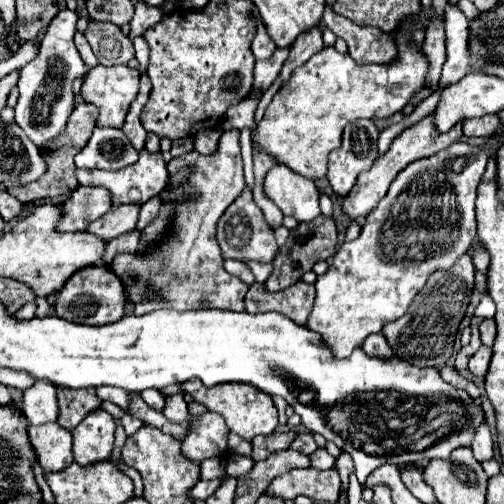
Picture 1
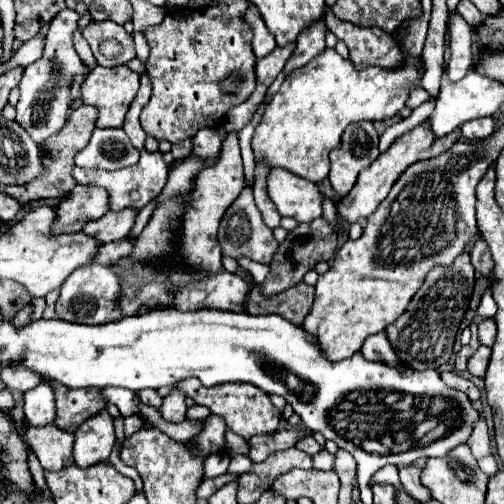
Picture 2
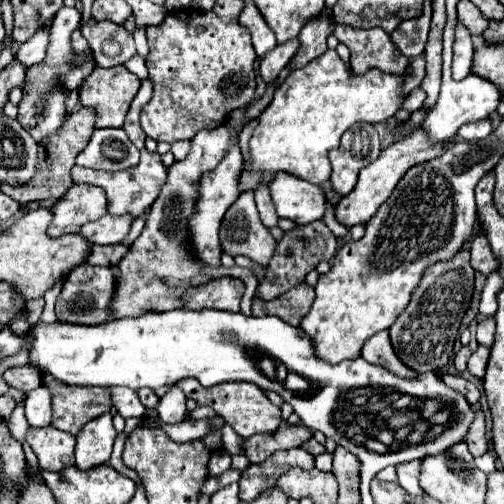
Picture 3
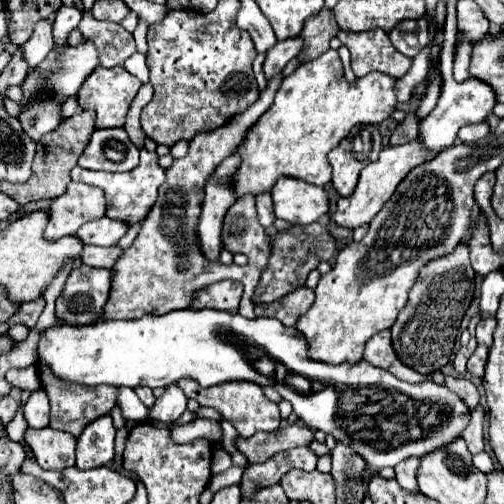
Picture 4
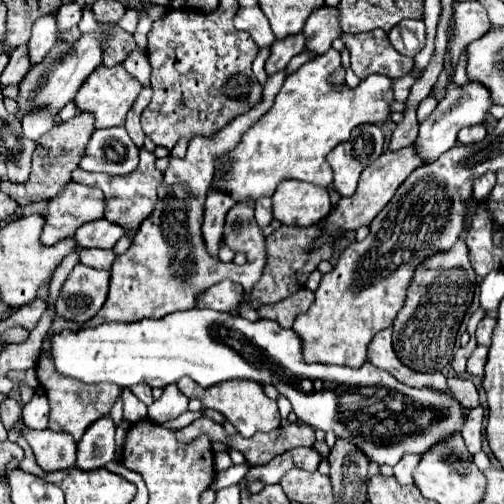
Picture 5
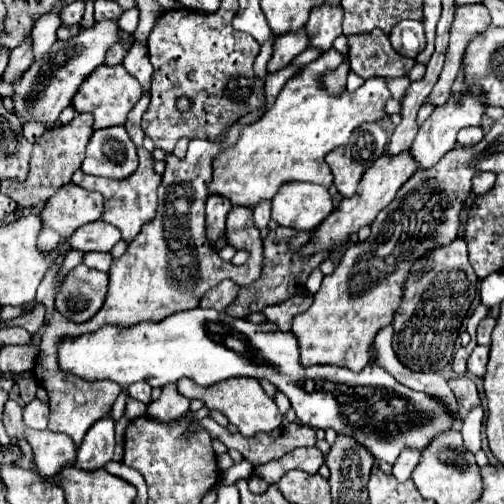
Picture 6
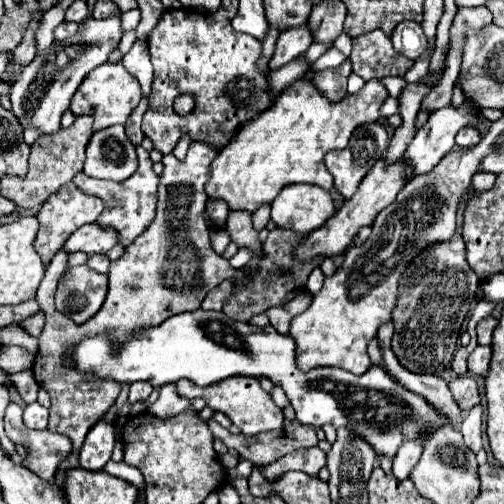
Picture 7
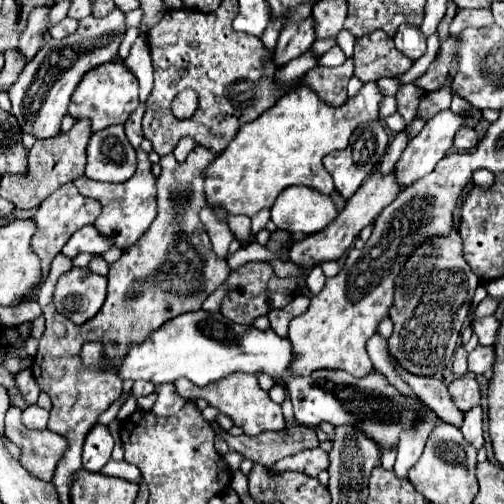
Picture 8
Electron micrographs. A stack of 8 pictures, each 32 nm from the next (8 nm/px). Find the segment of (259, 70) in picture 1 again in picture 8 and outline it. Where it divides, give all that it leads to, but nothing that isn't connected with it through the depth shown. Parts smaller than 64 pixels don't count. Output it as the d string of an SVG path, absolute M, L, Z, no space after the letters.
M308 18L300 24L284 26L282 32L280 32L276 50L274 50L272 64L274 66L288 64L290 60L304 54L312 46L314 40L316 40L316 36L314 36L314 28L312 28L312 18Z

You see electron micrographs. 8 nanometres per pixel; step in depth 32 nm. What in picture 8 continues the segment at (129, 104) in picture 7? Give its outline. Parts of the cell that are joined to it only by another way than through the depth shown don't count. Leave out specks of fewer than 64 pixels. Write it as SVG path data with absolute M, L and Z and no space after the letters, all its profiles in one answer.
M106 62L96 66L88 76L82 78L76 92L72 94L68 112L74 118L90 118L92 120L92 132L104 130L112 124L124 124L128 116L138 108L138 80L134 74L126 70L122 62Z

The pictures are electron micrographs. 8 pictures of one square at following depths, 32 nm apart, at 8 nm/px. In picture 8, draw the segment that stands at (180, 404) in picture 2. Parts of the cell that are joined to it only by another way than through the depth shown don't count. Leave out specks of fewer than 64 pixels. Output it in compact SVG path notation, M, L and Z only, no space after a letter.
M160 384L156 388L158 398L152 406L152 412L156 416L172 416L176 412L180 412L180 408L184 408L184 404L188 404L186 400L182 400L182 396L176 394L174 384Z

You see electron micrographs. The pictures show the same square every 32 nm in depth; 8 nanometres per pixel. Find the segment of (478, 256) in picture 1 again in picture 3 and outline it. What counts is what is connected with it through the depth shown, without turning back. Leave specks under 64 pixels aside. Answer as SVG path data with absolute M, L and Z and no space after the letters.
M478 232L478 238L472 240L470 244L470 254L472 254L472 268L476 272L480 272L482 276L488 276L496 270L496 260L494 260L494 254L490 250L490 244L488 240L484 238L482 232Z

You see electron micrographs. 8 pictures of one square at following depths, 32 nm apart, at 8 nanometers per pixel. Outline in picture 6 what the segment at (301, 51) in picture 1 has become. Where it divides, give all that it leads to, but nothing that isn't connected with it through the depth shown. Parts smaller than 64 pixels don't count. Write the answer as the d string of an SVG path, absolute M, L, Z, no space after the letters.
M322 4L312 10L308 24L304 26L312 48L326 52L332 42L342 34L342 8L340 4Z

